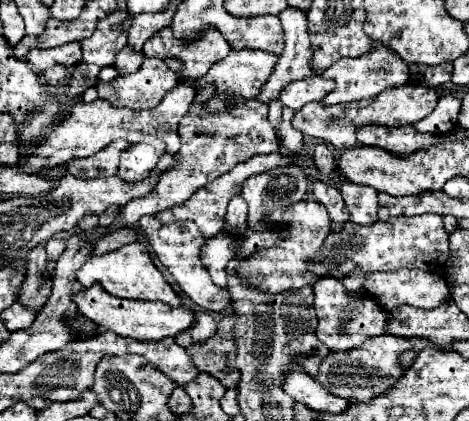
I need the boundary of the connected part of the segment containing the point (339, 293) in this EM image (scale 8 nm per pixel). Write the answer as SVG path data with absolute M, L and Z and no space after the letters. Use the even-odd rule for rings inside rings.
M320 278L314 284L314 310L318 314L318 328L316 328L316 336L318 340L322 340L330 350L338 352L338 350L348 350L348 348L356 348L360 346L366 338L370 336L378 336L384 330L384 312L380 310L380 306L370 300L364 298L356 292L348 292L340 280L332 280L332 278Z

